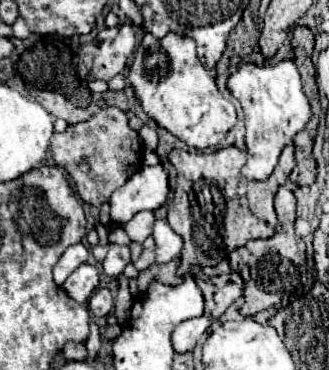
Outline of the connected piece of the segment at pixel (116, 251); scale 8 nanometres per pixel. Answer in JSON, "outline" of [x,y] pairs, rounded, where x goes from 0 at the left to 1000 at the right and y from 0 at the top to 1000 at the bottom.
{"outline":[[[334,659],[328,665],[328,686],[310,708],[316,719],[316,735],[328,746],[365,746],[377,719],[389,714],[389,697],[395,697],[395,676],[377,670],[377,665],[359,665],[359,659]]]}

